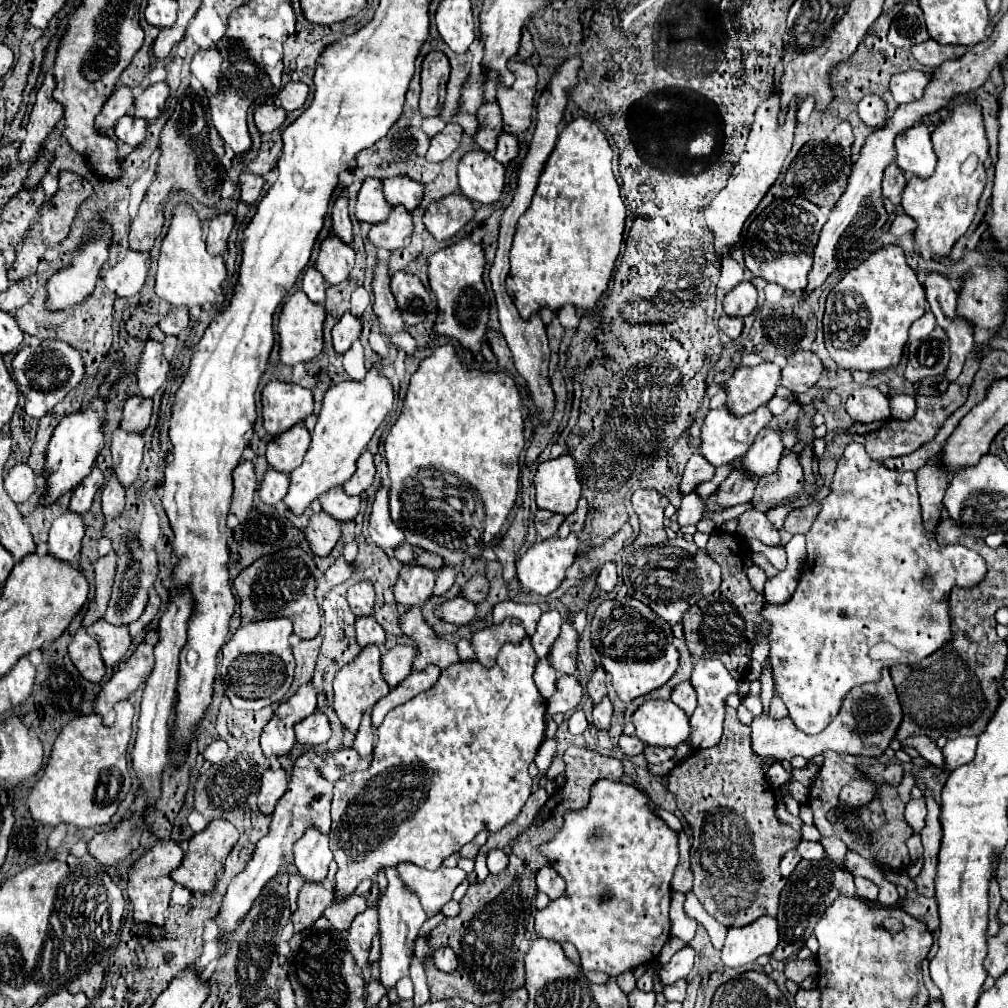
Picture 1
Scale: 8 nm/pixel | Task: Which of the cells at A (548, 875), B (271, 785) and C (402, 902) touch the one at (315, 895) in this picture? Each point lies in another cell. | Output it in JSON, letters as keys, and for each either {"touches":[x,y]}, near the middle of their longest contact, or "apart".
{"A":"apart","B":"apart","C":"apart"}

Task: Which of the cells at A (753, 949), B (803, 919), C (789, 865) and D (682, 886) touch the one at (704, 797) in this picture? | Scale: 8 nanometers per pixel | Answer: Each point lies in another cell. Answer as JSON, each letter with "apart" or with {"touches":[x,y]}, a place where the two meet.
{"A":{"touches":[753,921]},"B":{"touches":[779,897]},"C":{"touches":[780,862]},"D":{"touches":[691,868]}}

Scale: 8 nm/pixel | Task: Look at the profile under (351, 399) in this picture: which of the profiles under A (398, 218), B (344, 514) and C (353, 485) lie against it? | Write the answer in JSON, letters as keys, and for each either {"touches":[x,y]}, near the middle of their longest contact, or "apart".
{"A":"apart","B":{"touches":[329,488]},"C":{"touches":[349,477]}}

